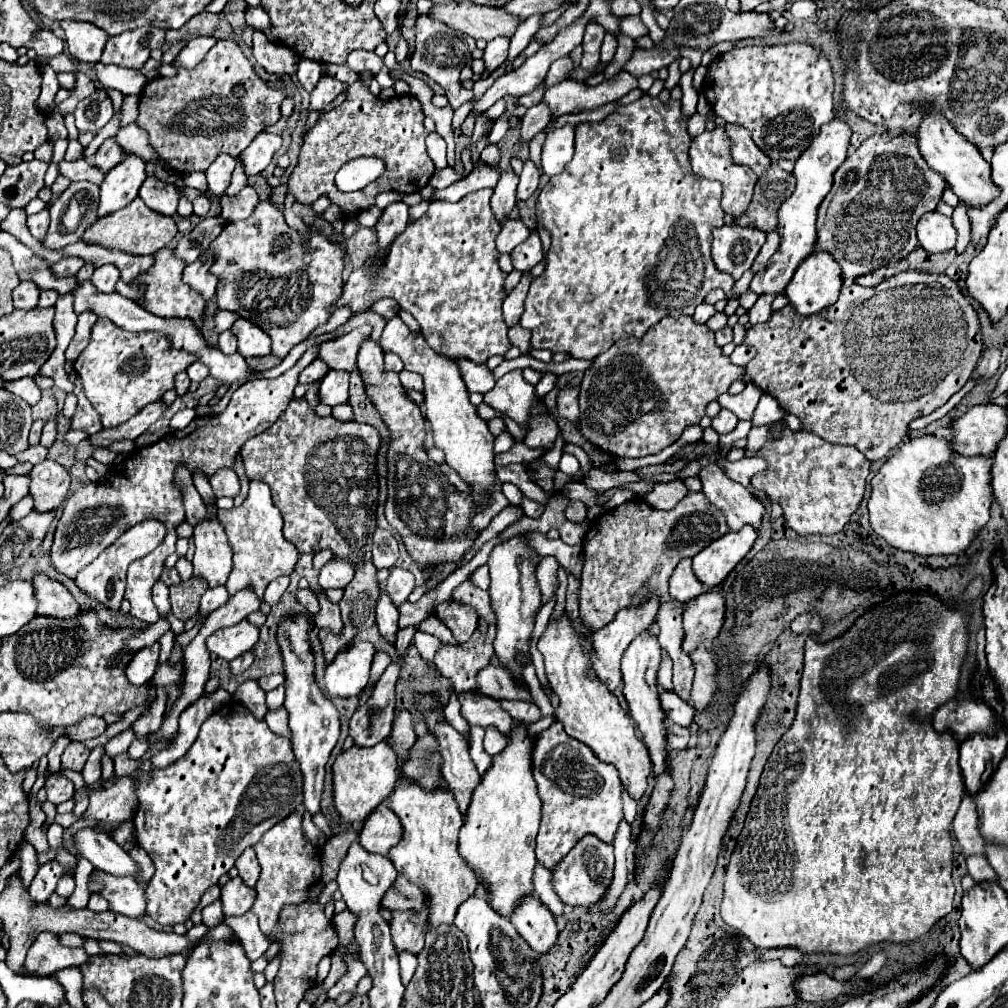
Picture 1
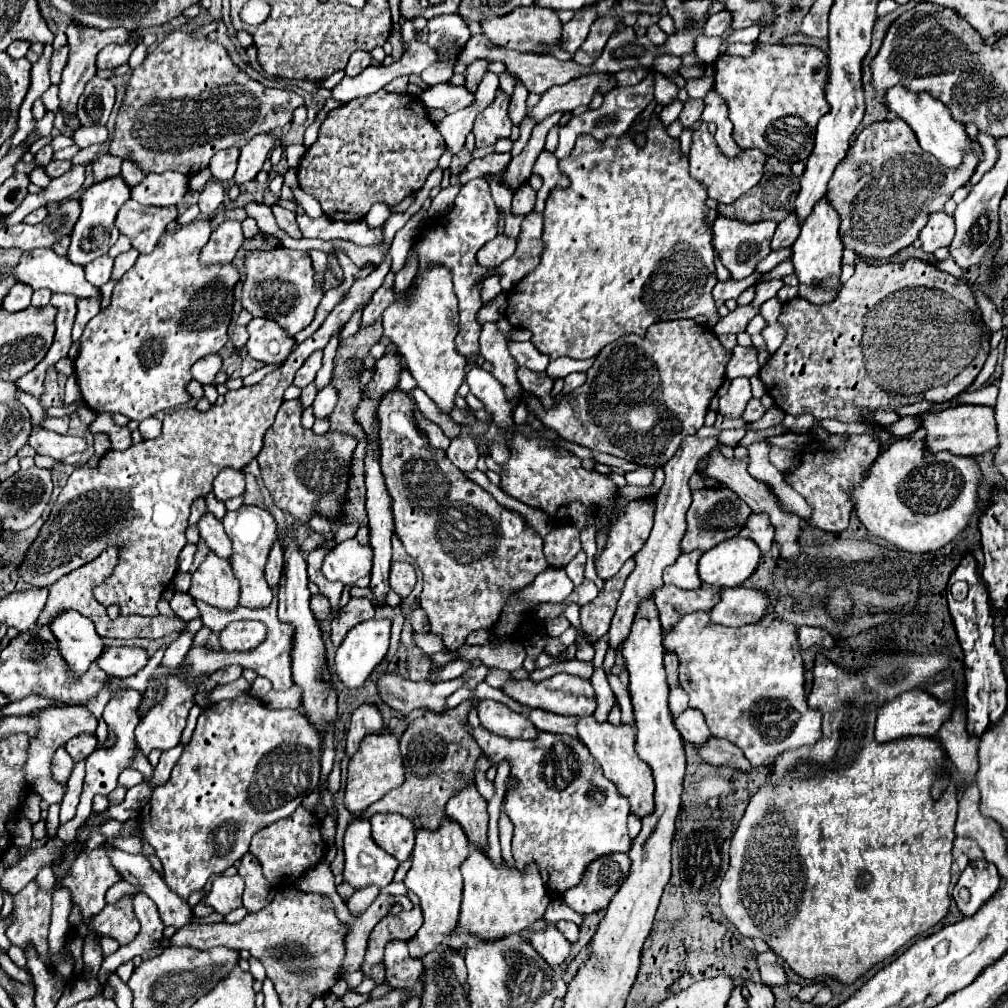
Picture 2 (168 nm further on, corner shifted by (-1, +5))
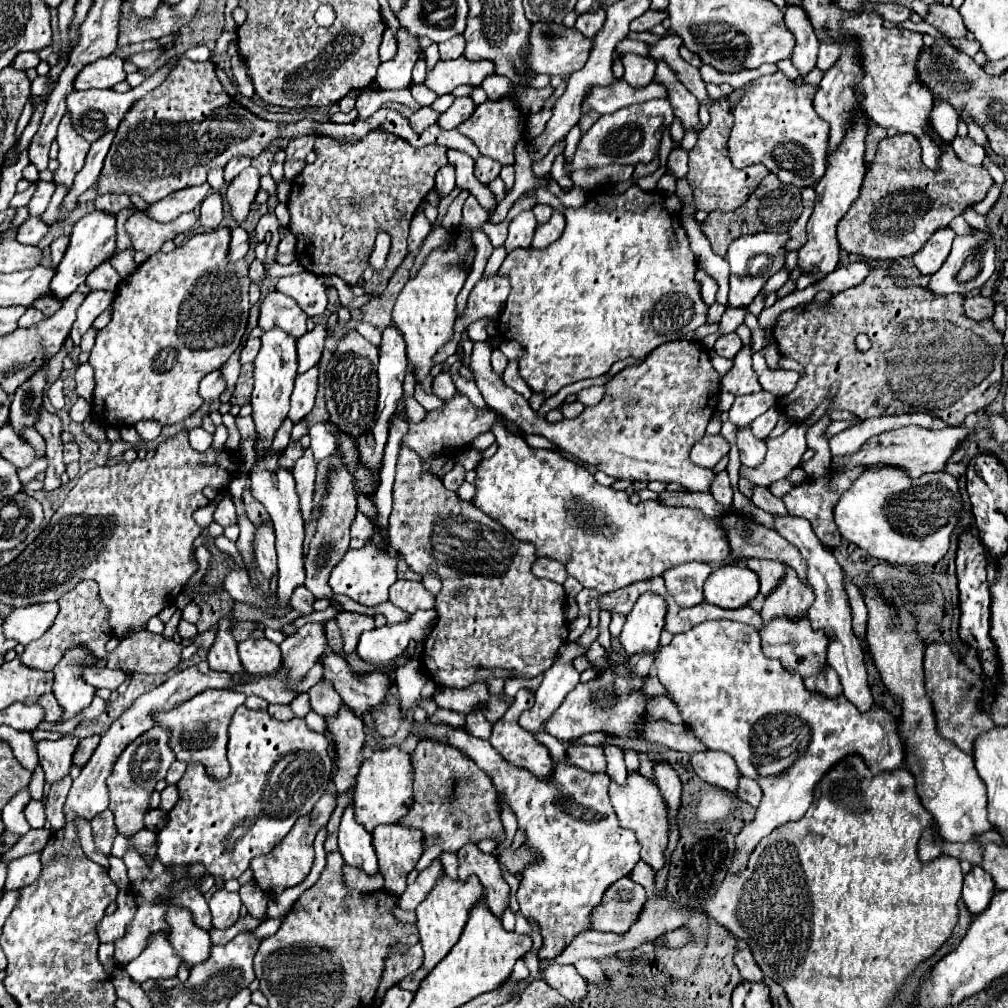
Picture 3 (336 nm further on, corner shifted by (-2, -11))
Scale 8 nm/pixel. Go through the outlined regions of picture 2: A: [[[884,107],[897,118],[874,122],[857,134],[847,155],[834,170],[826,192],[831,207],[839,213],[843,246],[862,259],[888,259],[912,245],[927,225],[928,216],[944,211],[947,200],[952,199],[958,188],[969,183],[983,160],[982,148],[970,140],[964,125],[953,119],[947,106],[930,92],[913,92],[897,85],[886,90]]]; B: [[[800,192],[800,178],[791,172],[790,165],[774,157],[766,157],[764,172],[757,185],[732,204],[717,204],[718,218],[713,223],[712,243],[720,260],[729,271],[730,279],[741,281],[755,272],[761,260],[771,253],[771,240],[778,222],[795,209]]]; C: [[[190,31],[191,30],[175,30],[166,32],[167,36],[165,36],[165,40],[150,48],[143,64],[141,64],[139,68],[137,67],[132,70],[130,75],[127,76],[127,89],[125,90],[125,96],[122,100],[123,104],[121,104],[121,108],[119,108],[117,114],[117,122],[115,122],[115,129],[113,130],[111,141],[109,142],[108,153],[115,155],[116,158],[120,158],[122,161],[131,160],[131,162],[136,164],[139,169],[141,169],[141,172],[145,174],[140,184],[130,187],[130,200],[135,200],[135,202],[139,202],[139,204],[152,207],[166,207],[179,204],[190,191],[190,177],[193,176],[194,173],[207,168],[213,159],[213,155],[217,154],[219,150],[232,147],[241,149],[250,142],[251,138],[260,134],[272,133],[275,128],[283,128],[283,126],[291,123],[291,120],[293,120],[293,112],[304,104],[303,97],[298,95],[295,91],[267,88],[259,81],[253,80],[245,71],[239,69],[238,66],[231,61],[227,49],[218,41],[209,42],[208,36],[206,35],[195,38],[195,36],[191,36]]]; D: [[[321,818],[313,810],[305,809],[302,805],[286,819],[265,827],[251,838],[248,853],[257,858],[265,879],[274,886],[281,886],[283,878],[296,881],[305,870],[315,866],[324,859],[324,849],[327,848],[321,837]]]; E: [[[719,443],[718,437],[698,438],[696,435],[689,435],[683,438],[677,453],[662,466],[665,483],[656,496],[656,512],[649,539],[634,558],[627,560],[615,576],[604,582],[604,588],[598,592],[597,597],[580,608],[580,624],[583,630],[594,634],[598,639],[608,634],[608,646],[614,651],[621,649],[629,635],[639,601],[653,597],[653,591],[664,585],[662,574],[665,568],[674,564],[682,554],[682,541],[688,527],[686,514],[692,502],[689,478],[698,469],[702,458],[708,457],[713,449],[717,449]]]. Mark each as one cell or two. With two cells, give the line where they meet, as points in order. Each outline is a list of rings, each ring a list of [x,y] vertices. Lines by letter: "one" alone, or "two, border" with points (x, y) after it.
A: two, border (897, 117), (912, 130), (918, 145), (946, 166), (957, 166), (968, 149), (981, 155)
B: two, border (718, 215), (748, 222), (760, 221), (762, 219), (774, 219), (777, 222)
C: two, border (145, 175), (152, 172), (161, 173), (171, 170), (178, 171), (189, 177)
D: one
E: two, border (634, 558), (635, 566), (626, 578), (616, 601), (614, 614), (607, 628), (608, 633)

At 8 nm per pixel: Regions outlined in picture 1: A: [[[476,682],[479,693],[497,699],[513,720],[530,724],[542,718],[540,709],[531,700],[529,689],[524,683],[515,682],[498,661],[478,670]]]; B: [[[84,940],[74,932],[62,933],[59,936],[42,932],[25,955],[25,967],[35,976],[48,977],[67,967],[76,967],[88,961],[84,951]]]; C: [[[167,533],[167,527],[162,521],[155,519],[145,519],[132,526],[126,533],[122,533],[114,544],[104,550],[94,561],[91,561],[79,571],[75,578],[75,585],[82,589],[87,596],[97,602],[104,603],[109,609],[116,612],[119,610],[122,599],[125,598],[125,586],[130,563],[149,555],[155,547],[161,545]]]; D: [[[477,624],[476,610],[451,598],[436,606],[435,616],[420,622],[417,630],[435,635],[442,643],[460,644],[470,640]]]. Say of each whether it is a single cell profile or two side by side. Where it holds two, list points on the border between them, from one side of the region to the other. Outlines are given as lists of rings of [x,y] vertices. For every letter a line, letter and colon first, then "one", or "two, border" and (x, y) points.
A: two, border (530, 700), (501, 698), (498, 701)
B: two, border (58, 936), (58, 941), (64, 946), (81, 947)
C: one
D: two, border (436, 615), (450, 631), (456, 642)

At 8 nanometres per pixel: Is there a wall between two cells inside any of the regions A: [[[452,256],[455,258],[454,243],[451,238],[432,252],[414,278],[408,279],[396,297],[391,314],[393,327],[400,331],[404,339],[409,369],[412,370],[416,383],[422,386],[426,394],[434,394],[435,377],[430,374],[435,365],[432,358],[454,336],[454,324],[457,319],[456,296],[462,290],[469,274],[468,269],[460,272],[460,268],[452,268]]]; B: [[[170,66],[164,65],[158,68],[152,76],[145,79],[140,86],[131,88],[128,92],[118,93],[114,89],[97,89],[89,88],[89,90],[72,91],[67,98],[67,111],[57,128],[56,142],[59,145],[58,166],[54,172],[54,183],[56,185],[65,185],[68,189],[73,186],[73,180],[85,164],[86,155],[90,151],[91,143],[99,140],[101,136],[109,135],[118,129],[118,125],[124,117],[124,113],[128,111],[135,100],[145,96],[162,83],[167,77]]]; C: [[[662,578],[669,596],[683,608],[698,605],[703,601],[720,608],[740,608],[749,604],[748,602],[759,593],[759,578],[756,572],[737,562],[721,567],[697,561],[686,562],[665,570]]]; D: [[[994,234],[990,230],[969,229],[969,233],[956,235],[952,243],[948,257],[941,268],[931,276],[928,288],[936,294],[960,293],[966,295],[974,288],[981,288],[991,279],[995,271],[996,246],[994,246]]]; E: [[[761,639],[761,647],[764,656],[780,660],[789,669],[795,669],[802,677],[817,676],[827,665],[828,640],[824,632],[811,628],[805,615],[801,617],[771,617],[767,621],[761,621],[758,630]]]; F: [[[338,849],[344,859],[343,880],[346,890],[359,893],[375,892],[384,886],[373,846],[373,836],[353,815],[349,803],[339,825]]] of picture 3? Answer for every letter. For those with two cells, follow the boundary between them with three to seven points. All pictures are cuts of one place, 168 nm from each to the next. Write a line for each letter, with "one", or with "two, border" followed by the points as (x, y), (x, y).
A: one
B: two, border (68, 110), (72, 126), (91, 142)
C: two, border (714, 567), (702, 585), (702, 594), (705, 600)
D: one
E: one
F: two, border (344, 863), (355, 868), (357, 867), (369, 876), (378, 874)

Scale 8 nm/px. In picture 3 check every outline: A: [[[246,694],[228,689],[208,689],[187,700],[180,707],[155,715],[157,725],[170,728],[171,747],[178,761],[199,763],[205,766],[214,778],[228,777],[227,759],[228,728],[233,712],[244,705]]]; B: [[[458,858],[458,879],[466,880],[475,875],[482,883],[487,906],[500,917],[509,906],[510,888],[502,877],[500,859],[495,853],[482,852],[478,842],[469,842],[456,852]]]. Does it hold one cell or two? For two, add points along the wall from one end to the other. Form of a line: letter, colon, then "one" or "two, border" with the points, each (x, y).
A: one
B: one

